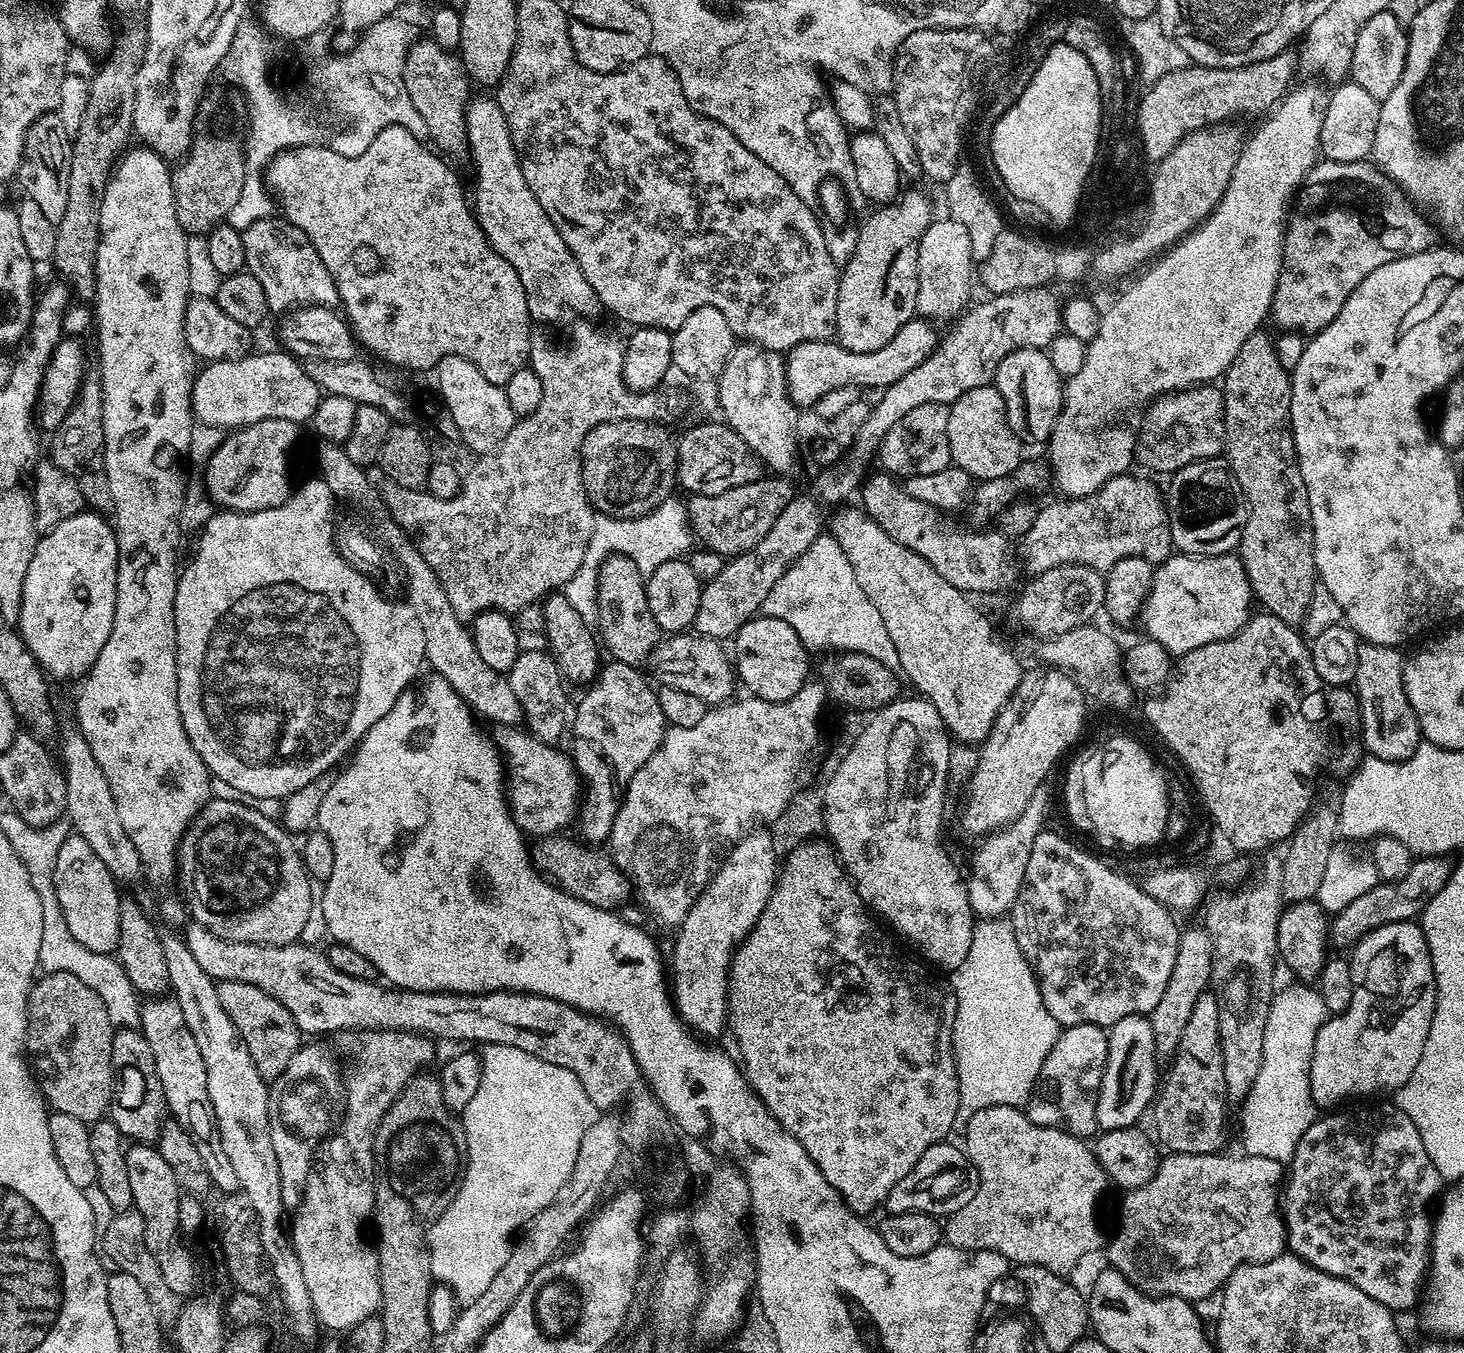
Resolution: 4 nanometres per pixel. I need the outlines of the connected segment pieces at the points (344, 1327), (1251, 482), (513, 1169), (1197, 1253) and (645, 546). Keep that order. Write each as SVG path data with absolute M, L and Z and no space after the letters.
M348 1030L343 1033L342 1038L344 1038L344 1041L342 1041L340 1044L341 1050L344 1051L345 1054L348 1055L349 1058L352 1059L354 1063L356 1063L356 1064L352 1064L349 1066L348 1072L346 1068L346 1075L343 1077L343 1080L342 1080L342 1124L344 1120L344 1129L342 1129L341 1132L339 1132L339 1130L333 1131L331 1135L329 1135L327 1139L325 1139L318 1153L318 1163L315 1165L314 1175L311 1177L311 1179L309 1179L308 1187L304 1189L304 1199L301 1200L299 1209L295 1213L295 1216L297 1215L296 1216L296 1229L293 1230L292 1234L290 1232L290 1243L293 1246L293 1248L295 1248L296 1254L298 1256L298 1260L302 1264L303 1277L306 1278L306 1285L307 1285L307 1289L310 1292L310 1298L313 1299L313 1310L316 1312L316 1319L319 1321L319 1327L324 1330L326 1330L326 1328L329 1328L329 1330L332 1332L341 1332L341 1334L344 1334L344 1333L347 1333L350 1329L352 1329L354 1326L358 1326L358 1322L362 1322L366 1318L370 1318L371 1316L377 1315L377 1313L379 1313L379 1310L380 1310L380 1263L378 1262L378 1258L376 1257L376 1250L375 1250L373 1241L369 1239L369 1237L368 1237L368 1240L366 1237L364 1237L364 1223L366 1223L367 1220L369 1223L369 1221L373 1219L374 1209L376 1206L376 1154L374 1151L374 1145L376 1142L376 1131L378 1130L378 1126L382 1122L382 1118L390 1110L390 1106L393 1104L393 1102L395 1102L395 1100L398 1099L398 1097L400 1097L400 1091L403 1090L403 1088L405 1088L406 1085L408 1085L411 1080L416 1079L417 1076L421 1075L421 1073L423 1073L425 1069L427 1069L424 1067L426 1067L427 1064L431 1062L432 1055L435 1054L437 1045L433 1043L433 1041L429 1039L429 1037L421 1036L415 1032L389 1032L387 1030L356 1030L356 1031Z
M1261 330L1250 334L1250 338L1242 342L1242 350L1238 350L1234 362L1230 362L1222 377L1226 463L1238 478L1238 486L1242 486L1244 502L1248 506L1248 516L1240 534L1238 555L1245 566L1252 595L1268 607L1265 609L1271 615L1282 618L1282 622L1287 624L1300 626L1312 604L1312 591L1318 588L1312 519L1306 482L1302 478L1296 457L1296 443L1292 437L1290 372L1278 360L1273 337L1268 337L1266 332Z
M489 1044L483 1051L485 1052L482 1052L482 1082L478 1086L478 1094L474 1094L470 1106L466 1106L462 1113L464 1133L468 1139L468 1165L464 1181L454 1202L450 1202L450 1206L442 1214L442 1218L438 1218L438 1222L432 1228L432 1233L428 1235L432 1275L439 1283L441 1280L446 1287L452 1288L453 1294L458 1299L464 1300L460 1302L477 1300L488 1289L490 1282L494 1282L498 1270L502 1270L502 1266L506 1266L506 1262L512 1254L518 1233L533 1216L537 1216L543 1208L550 1206L552 1199L571 1179L584 1136L587 1134L588 1128L598 1119L598 1109L594 1106L594 1102L590 1102L590 1098L586 1098L586 1090L582 1090L582 1082L578 1082L578 1078L574 1078L570 1069L554 1066L550 1062L542 1062L534 1054L526 1054L526 1050L518 1050L514 1046L505 1044Z
M1207 1152L1206 1154L1168 1154L1157 1163L1154 1178L1146 1182L1146 1186L1138 1186L1127 1193L1128 1196L1120 1204L1120 1225L1112 1236L1112 1241L1107 1241L1107 1263L1118 1269L1133 1286L1142 1292L1159 1294L1162 1296L1177 1296L1189 1302L1204 1300L1207 1296L1215 1297L1227 1284L1229 1278L1238 1270L1241 1264L1265 1264L1274 1258L1285 1255L1286 1233L1284 1230L1284 1218L1282 1208L1278 1201L1282 1196L1282 1185L1286 1179L1286 1168L1283 1163L1274 1158L1258 1158L1247 1154L1240 1156L1224 1156L1220 1152Z
M664 510L647 512L644 516L633 520L615 520L612 516L600 516L597 519L596 529L592 532L586 550L586 558L578 574L574 574L574 578L570 578L570 582L566 582L562 589L562 594L570 602L570 606L574 606L578 614L582 614L582 618L589 626L597 623L596 580L600 576L600 565L609 556L625 556L636 565L640 573L647 574L662 566L662 562L683 557L693 547L691 544L694 544L694 537L687 523L680 521L679 524L676 520L667 520L668 516Z

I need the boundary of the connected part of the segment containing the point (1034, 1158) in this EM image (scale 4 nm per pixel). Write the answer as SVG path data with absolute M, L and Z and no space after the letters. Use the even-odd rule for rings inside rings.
M990 1106L978 1110L978 1114L971 1116L966 1121L964 1132L963 1147L968 1153L969 1160L976 1167L976 1193L974 1198L970 1198L970 1202L966 1202L966 1206L962 1206L962 1210L958 1210L950 1217L947 1217L942 1224L942 1236L951 1248L961 1248L963 1252L997 1252L1007 1258L1013 1265L1023 1266L1026 1264L1037 1264L1051 1272L1059 1272L1068 1274L1068 1271L1079 1262L1083 1256L1088 1256L1091 1252L1101 1251L1102 1240L1100 1244L1100 1224L1096 1221L1096 1203L1100 1200L1100 1195L1104 1192L1104 1184L1106 1185L1106 1177L1102 1166L1096 1161L1096 1153L1091 1147L1088 1148L1083 1139L1078 1136L1071 1136L1057 1128L1047 1128L1046 1126L1038 1126L1034 1122L1030 1122L1027 1111L1020 1108L1011 1108L1010 1106Z

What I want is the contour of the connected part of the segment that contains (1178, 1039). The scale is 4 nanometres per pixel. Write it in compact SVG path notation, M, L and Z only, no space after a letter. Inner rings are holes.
M1203 927L1184 928L1178 942L1178 956L1174 958L1174 971L1170 974L1170 982L1166 982L1166 990L1158 1006L1150 1013L1154 1030L1154 1046L1157 1057L1175 1057L1178 1046L1182 1042L1182 1030L1186 1030L1186 1022L1194 1010L1194 1002L1209 991L1212 983L1212 937Z

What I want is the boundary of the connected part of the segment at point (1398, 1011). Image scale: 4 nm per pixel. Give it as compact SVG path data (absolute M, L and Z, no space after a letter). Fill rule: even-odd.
M1398 920L1393 924L1383 924L1382 926L1378 926L1373 932L1367 932L1364 937L1357 941L1350 953L1352 953L1352 956L1350 955L1350 963L1352 965L1352 997L1350 998L1350 1006L1344 1012L1329 1015L1327 1019L1325 1019L1324 1025L1318 1030L1318 1038L1314 1038L1314 1054L1312 1055L1312 1061L1310 1062L1310 1090L1312 1091L1312 1100L1324 1110L1336 1106L1331 1106L1331 1104L1336 1104L1339 1100L1352 1100L1355 1096L1372 1096L1375 1092L1389 1092L1389 1094L1392 1094L1399 1090L1399 1088L1408 1081L1410 1074L1414 1074L1414 1066L1418 1066L1418 1062L1422 1058L1422 1050L1424 1049L1426 1038L1430 1034L1430 1022L1434 1018L1434 1010L1436 1009L1436 979L1434 978L1434 966L1430 962L1430 954L1428 953L1428 947L1426 946L1426 938L1424 937L1424 931L1420 929L1419 923L1410 920Z

